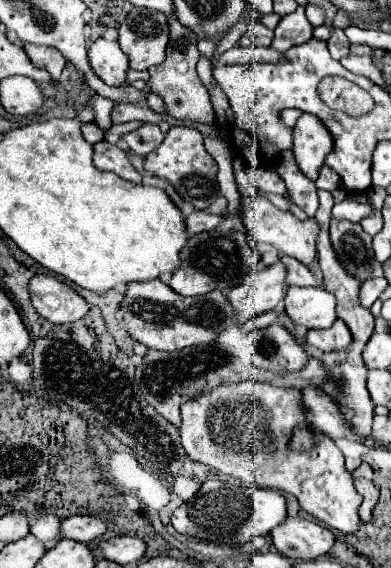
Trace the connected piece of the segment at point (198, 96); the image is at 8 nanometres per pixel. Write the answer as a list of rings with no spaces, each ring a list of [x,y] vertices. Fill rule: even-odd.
[[[172,16],[168,20],[168,26],[170,26],[170,40],[166,46],[166,60],[162,64],[150,68],[148,90],[156,92],[164,98],[170,116],[174,116],[178,120],[190,118],[190,120],[204,122],[204,124],[212,126],[216,122],[216,116],[214,116],[214,110],[210,104],[210,96],[196,74],[196,62],[200,56],[198,48],[196,48],[196,34],[188,26],[180,24],[180,20],[176,16]]]

